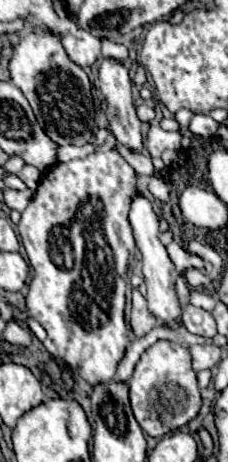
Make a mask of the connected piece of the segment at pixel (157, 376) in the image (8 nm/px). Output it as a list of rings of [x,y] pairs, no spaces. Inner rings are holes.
[[[157,340],[153,346],[149,346],[141,354],[141,360],[137,362],[129,380],[129,400],[139,426],[153,438],[175,432],[193,420],[201,408],[201,392],[197,374],[191,366],[189,348],[169,340]]]

